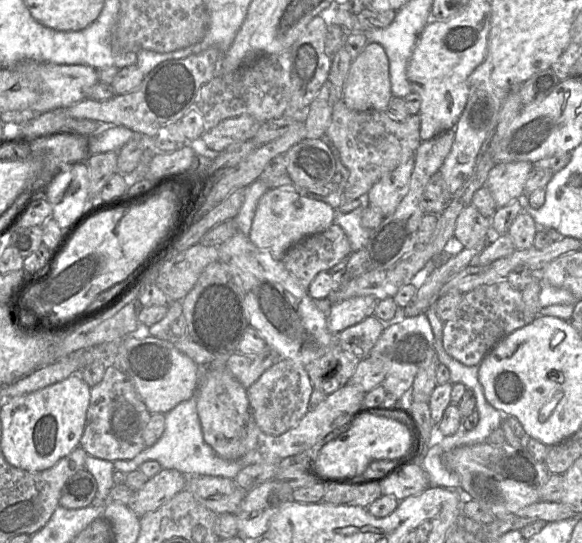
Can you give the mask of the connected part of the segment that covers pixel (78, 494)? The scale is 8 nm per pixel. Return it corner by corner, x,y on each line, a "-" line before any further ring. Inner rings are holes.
86,469
70,476
62,487
59,505
77,509
89,506
96,496
97,482

